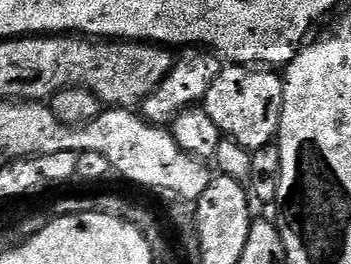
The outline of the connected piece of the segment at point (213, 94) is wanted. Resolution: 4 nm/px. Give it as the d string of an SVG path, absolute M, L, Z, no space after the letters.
M229 63L221 67L214 86L206 90L202 107L221 137L238 142L250 153L269 147L279 137L284 109L284 78L279 71L264 66Z

